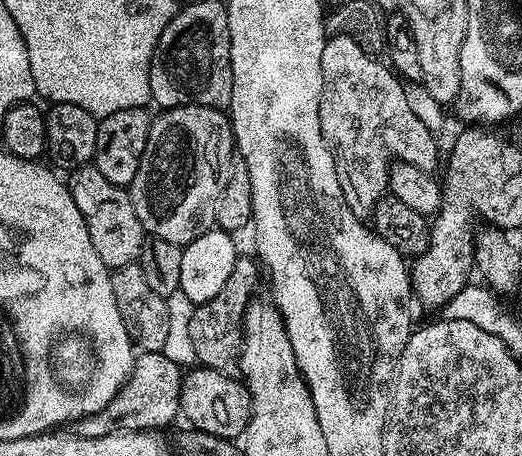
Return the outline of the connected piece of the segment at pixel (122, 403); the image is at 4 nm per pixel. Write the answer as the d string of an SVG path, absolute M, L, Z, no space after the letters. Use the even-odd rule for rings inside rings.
M141 352L136 357L135 367L124 386L107 402L103 410L81 420L73 421L71 432L83 438L99 438L116 432L151 432L165 430L181 411L182 365L171 362L161 352Z

